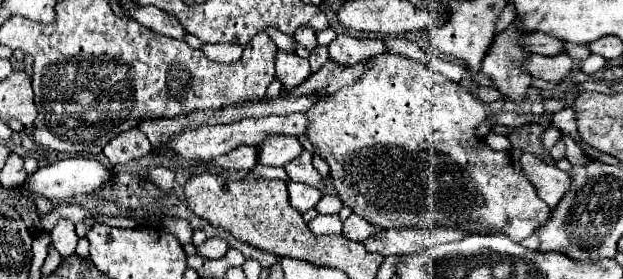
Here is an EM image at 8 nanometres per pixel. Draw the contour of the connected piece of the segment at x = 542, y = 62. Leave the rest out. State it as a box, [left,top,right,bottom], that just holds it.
[525,55,573,83]

